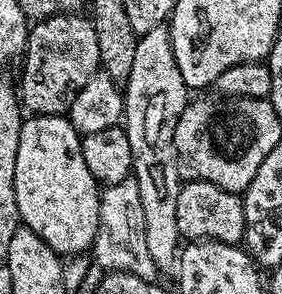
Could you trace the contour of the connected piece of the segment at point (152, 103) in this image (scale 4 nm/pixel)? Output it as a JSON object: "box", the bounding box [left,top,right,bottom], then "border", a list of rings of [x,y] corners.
{"box":[124,25,188,271],"border":[[[166,25],[152,27],[152,31],[139,36],[132,71],[124,82],[124,128],[132,151],[132,176],[140,187],[140,204],[144,206],[144,239],[148,239],[148,255],[152,255],[158,271],[173,270],[180,256],[176,199],[180,199],[184,182],[176,167],[174,140],[176,123],[187,103],[188,90],[180,67],[176,67],[170,30]]]}

